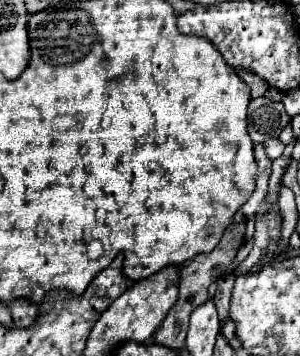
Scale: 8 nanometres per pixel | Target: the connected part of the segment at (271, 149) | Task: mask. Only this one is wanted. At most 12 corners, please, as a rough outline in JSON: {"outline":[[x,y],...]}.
{"outline":[[278,138],[264,142],[270,160],[282,156],[284,144]]}

